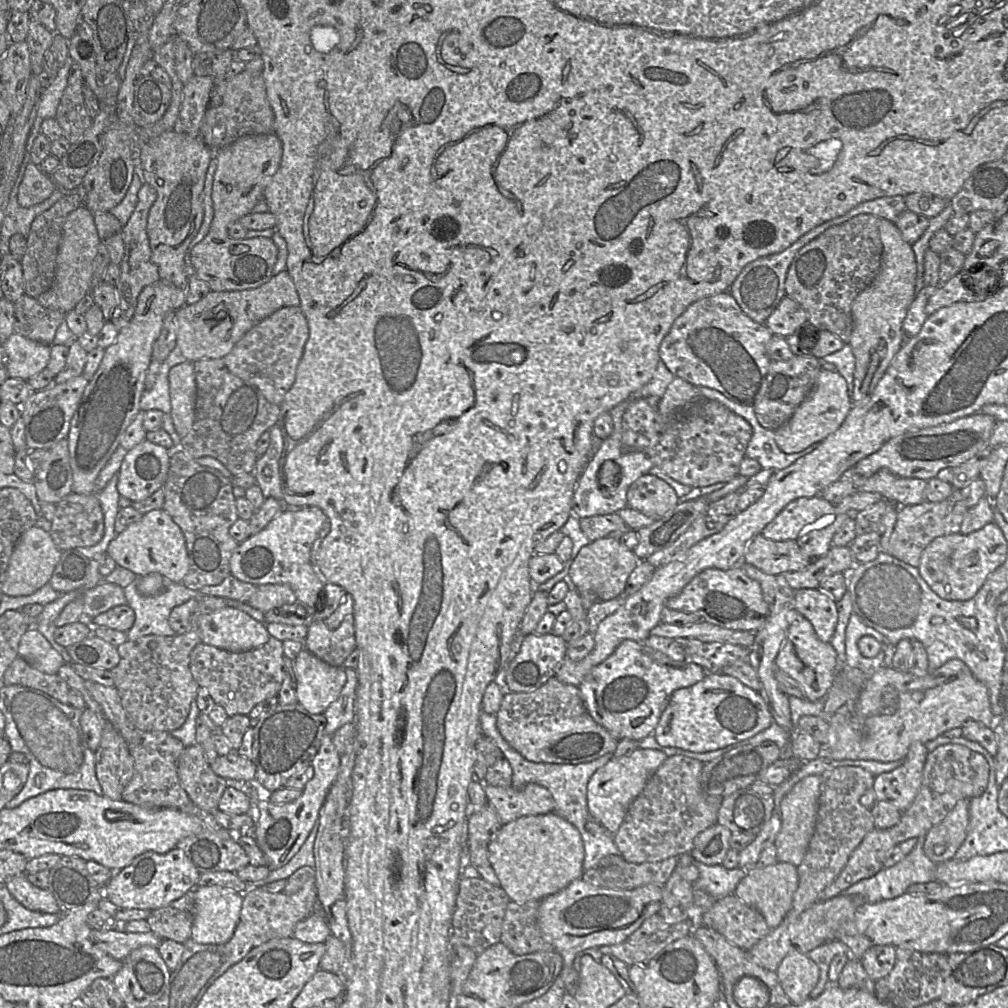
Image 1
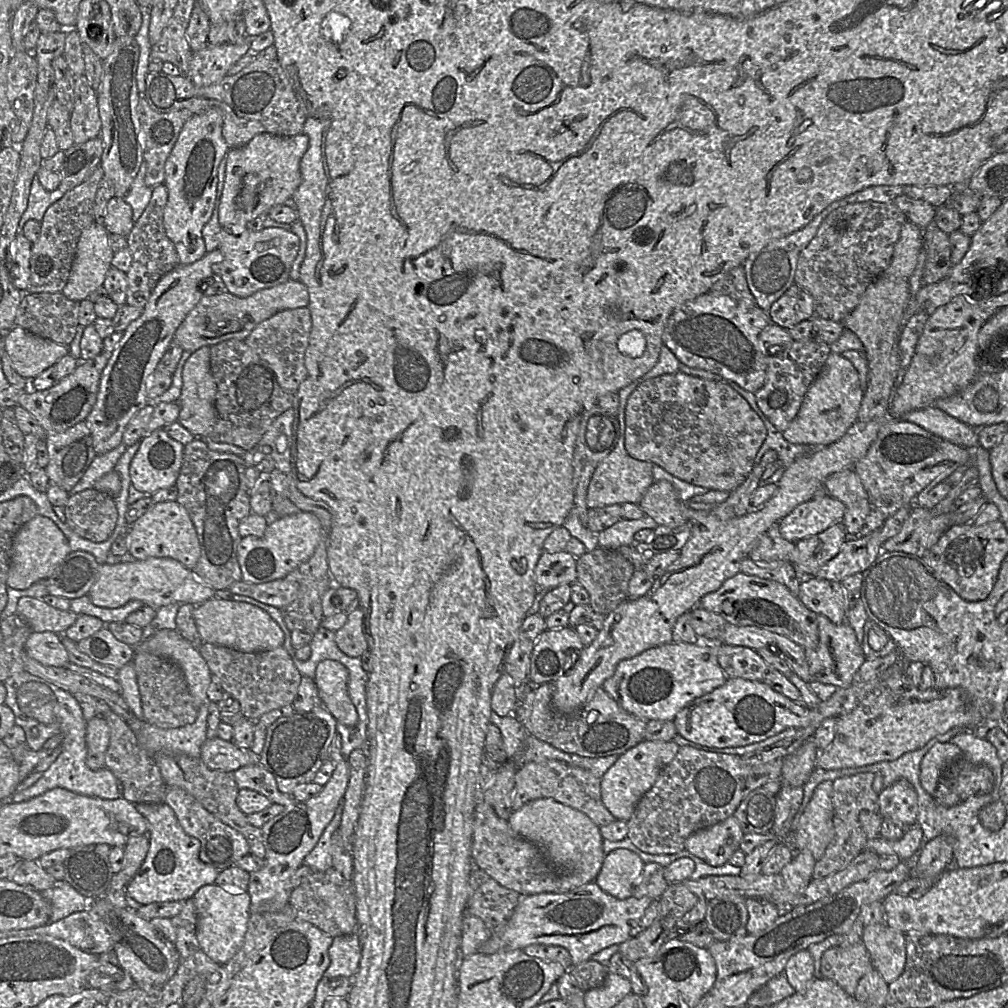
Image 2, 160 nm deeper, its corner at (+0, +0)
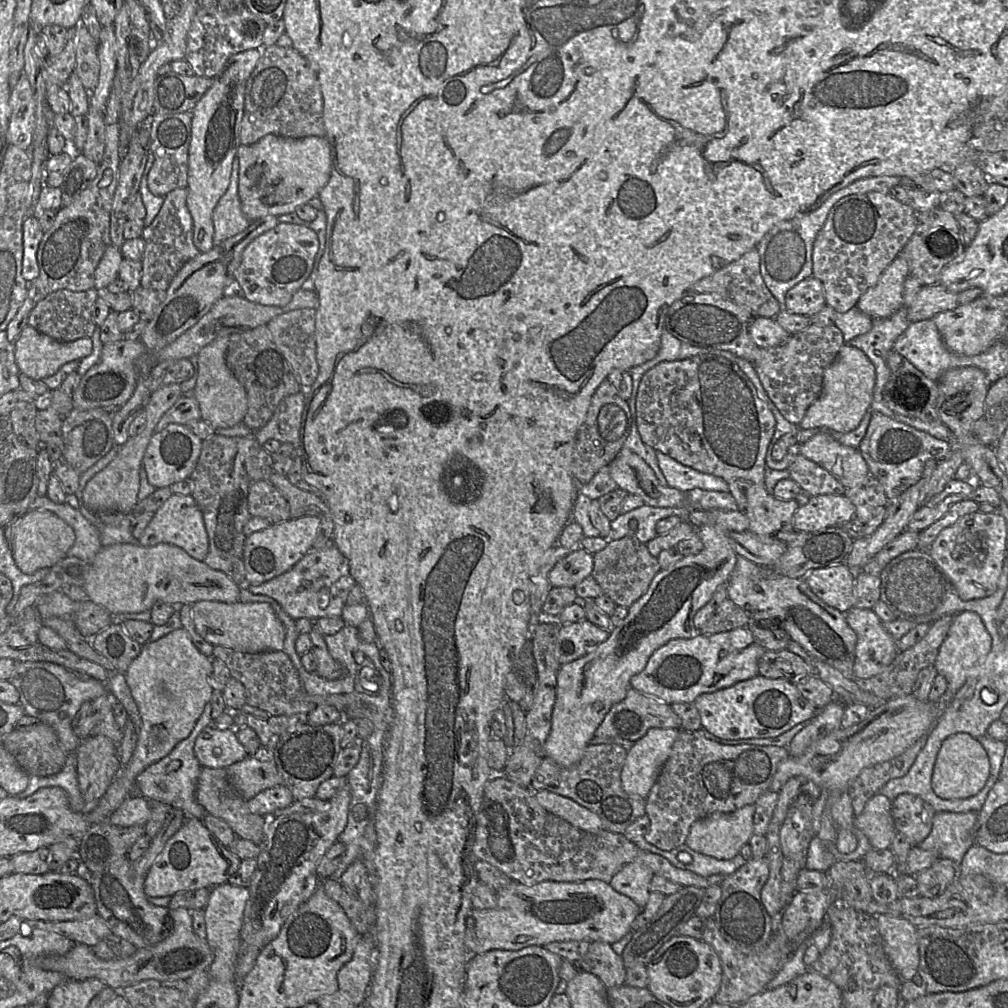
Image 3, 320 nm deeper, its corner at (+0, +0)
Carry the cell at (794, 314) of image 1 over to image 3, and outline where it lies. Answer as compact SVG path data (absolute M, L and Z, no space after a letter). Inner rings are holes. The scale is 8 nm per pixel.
M809 276L786 293L783 308L793 314L811 317L824 305L825 294L821 281Z

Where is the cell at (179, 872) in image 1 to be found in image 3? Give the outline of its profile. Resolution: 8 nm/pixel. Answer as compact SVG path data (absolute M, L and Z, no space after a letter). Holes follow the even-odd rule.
M188 817L146 873L144 892L148 898L172 897L183 891L213 888L227 883L241 862L229 847L218 842L202 820Z

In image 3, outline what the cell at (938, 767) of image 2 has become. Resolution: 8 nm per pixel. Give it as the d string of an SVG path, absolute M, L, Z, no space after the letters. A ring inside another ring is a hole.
M957 733L946 738L938 752L931 786L942 799L965 799L980 792L990 775L990 762L982 744L967 733Z

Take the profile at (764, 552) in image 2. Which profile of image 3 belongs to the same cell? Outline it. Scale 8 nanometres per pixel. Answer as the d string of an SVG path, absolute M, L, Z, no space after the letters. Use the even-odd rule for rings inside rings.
M730 352L698 354L684 360L657 364L643 375L635 408L637 429L642 441L685 466L722 478L729 486L729 493L734 497L738 511L748 518L750 532L775 537L785 543L795 539L792 520L800 506L799 502L795 499L777 499L765 487L766 455L775 432L775 417Z

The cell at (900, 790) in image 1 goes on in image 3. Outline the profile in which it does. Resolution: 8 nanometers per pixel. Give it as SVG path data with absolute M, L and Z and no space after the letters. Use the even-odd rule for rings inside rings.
M903 793L892 801L894 827L912 847L918 847L932 829L934 808L913 794Z

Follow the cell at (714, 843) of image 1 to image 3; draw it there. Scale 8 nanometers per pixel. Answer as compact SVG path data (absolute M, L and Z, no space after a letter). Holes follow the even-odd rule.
M754 804L731 813L715 813L696 821L685 844L716 859L732 859L753 835Z

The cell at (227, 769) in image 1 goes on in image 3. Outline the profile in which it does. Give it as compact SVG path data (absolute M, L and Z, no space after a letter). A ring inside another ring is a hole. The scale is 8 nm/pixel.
M206 727L196 738L194 753L202 767L228 768L249 756L238 740L236 729Z

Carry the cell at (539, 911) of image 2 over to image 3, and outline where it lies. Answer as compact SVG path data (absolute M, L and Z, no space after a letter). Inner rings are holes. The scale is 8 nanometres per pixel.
M598 879L584 880L578 882L557 882L543 881L531 886L521 884L512 880L504 889L497 893L497 904L492 909L471 909L466 918L466 932L464 933L464 943L467 949L473 954L483 954L491 950L521 950L528 946L545 946L551 942L558 941L581 941L589 942L602 941L608 944L613 944L622 939L629 931L632 930L632 923L641 913L642 909L629 897L615 891L609 883Z

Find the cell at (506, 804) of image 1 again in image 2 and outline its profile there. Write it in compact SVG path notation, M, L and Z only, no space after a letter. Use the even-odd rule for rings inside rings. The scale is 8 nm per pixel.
M562 761L528 762L521 765L515 775L512 810L518 810L527 802L535 799L552 798L557 802L583 812L599 827L609 825L616 819L603 804L601 780L602 777L594 775L589 770L574 767Z

